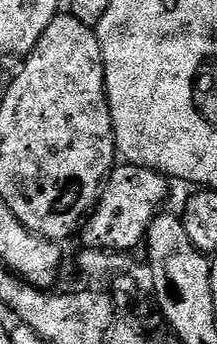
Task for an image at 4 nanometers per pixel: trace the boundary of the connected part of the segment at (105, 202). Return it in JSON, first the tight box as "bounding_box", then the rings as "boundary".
{"bounding_box":[80,164,167,252],"boundary":[[[129,164],[115,165],[106,181],[102,183],[102,192],[98,196],[98,203],[90,211],[88,217],[81,223],[80,239],[82,246],[87,250],[109,250],[111,252],[127,252],[143,245],[146,233],[152,220],[163,209],[162,201],[166,198],[167,179],[163,175],[149,170],[143,166],[132,166]]]}

